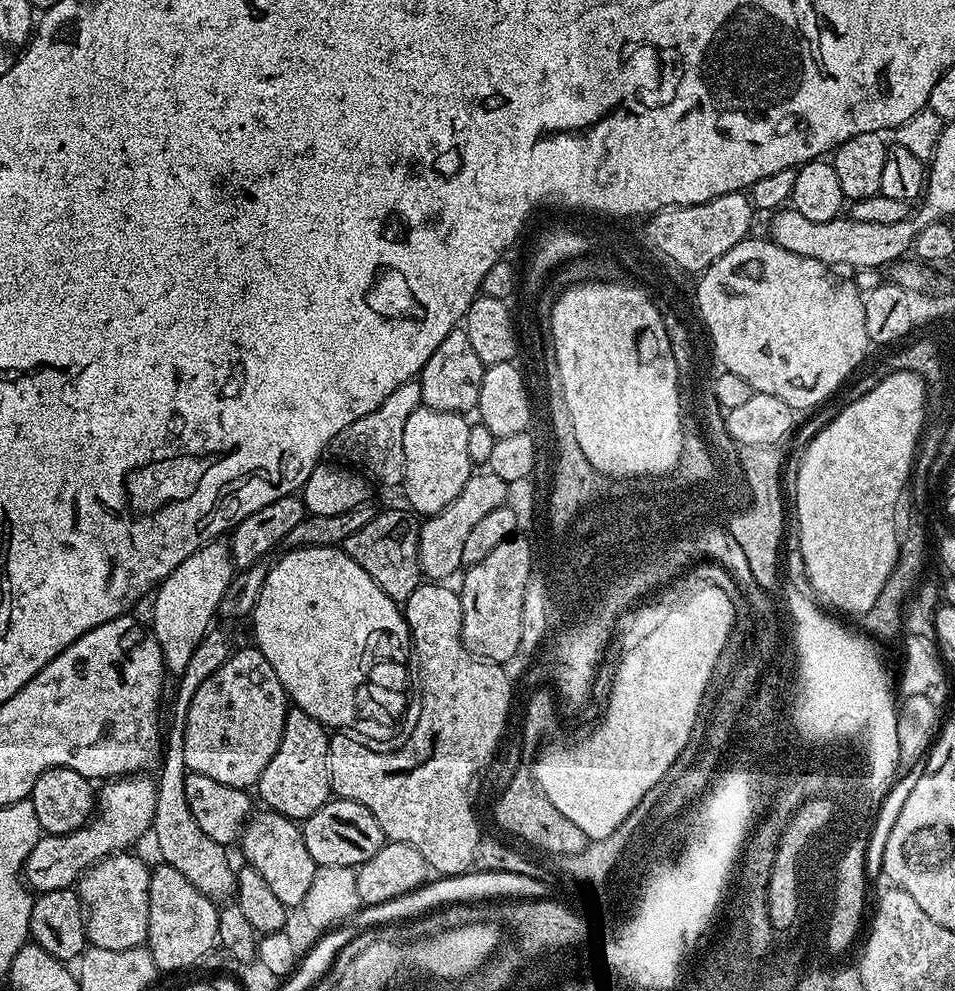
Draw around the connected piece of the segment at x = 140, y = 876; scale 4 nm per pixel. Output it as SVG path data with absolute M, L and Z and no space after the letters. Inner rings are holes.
M133 854L105 856L103 860L85 870L78 881L80 900L84 903L84 915L88 926L88 944L102 950L130 950L139 948L148 939L150 926L150 878L149 865L144 865Z

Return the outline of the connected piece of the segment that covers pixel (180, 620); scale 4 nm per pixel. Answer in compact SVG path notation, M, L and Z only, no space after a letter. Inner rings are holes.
M224 538L211 540L208 544L203 544L186 562L174 566L170 574L155 589L152 600L152 629L150 635L154 641L155 647L162 650L164 655L164 666L169 673L181 674L186 670L187 662L194 655L194 650L209 629L213 627L212 619L217 619L220 611L220 603L230 586L234 575L234 565L232 563L232 549L229 541Z

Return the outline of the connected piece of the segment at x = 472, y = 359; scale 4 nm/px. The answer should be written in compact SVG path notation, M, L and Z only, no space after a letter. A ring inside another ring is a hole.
M463 327L453 328L446 338L442 338L438 350L430 354L426 366L419 374L420 398L425 408L468 414L475 409L478 394L482 390L482 378L486 365L474 354L474 346L470 346L470 338Z

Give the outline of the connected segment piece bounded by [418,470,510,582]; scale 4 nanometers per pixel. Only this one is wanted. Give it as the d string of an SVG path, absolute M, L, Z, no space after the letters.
M487 470L477 471L466 482L466 486L462 486L462 494L458 494L458 498L454 498L454 502L450 502L450 506L427 517L423 521L424 524L419 525L420 570L429 581L444 582L449 579L447 576L461 571L462 542L466 542L470 530L474 530L475 524L481 518L486 518L486 514L490 514L490 510L505 507L507 500L504 499L507 498L508 492L510 492L510 485L502 478L498 478L498 474Z

